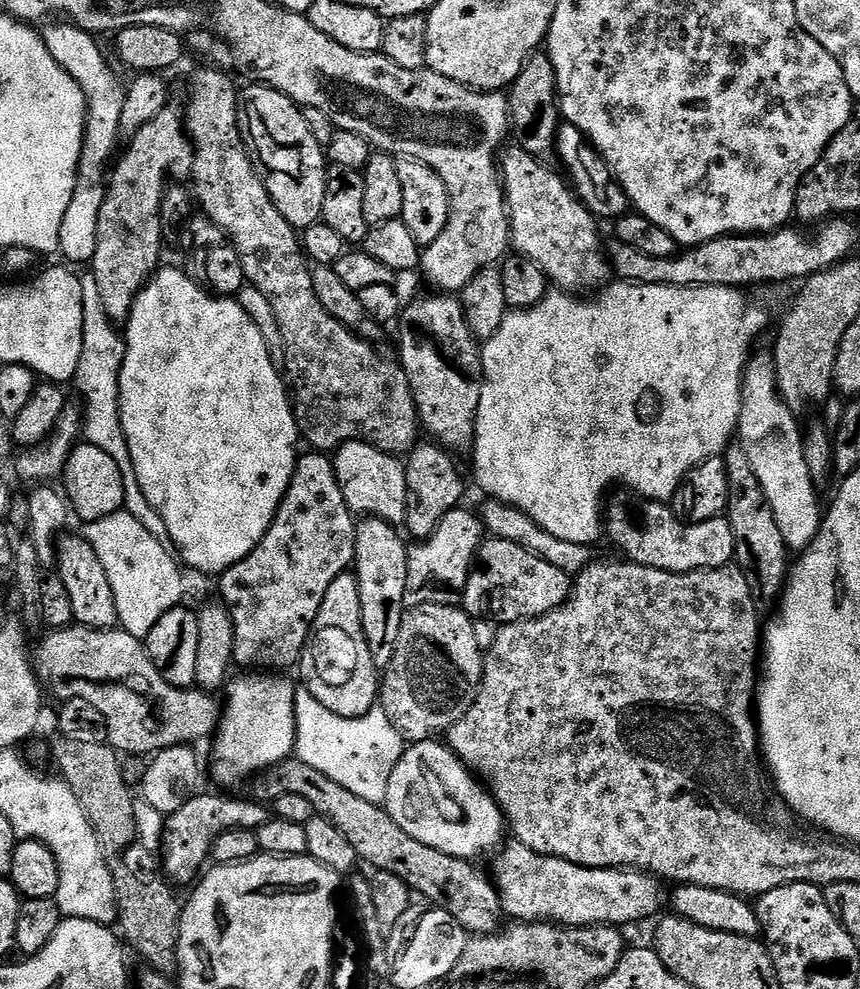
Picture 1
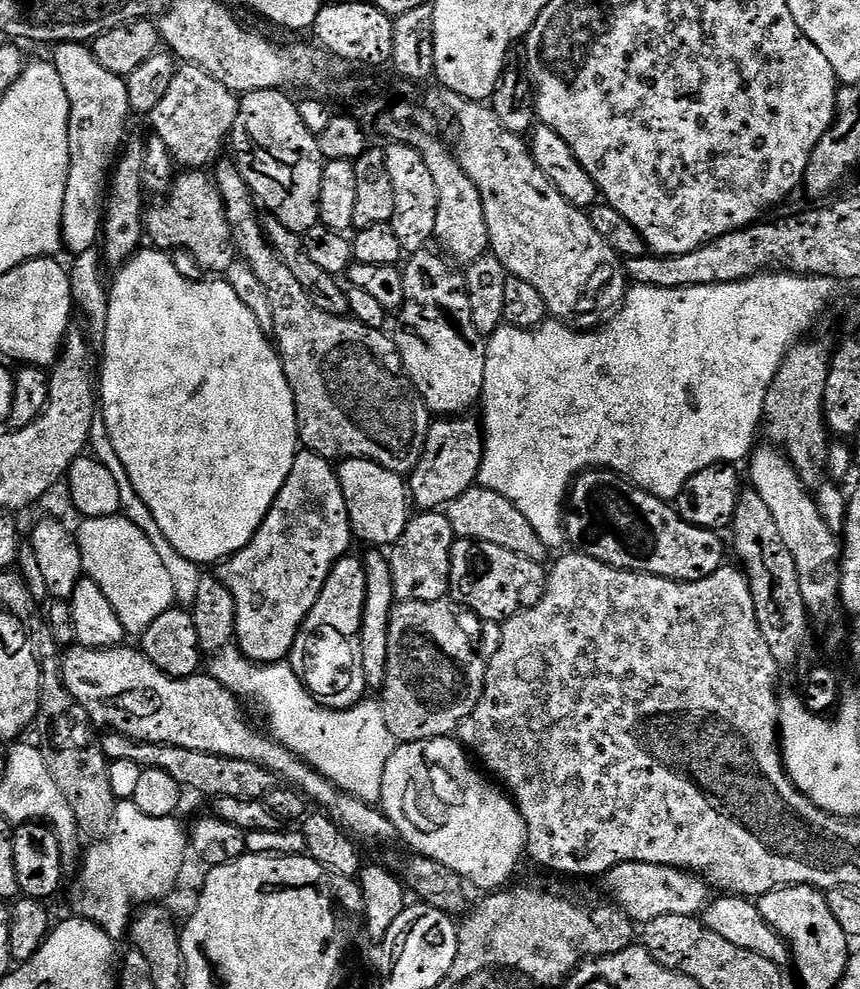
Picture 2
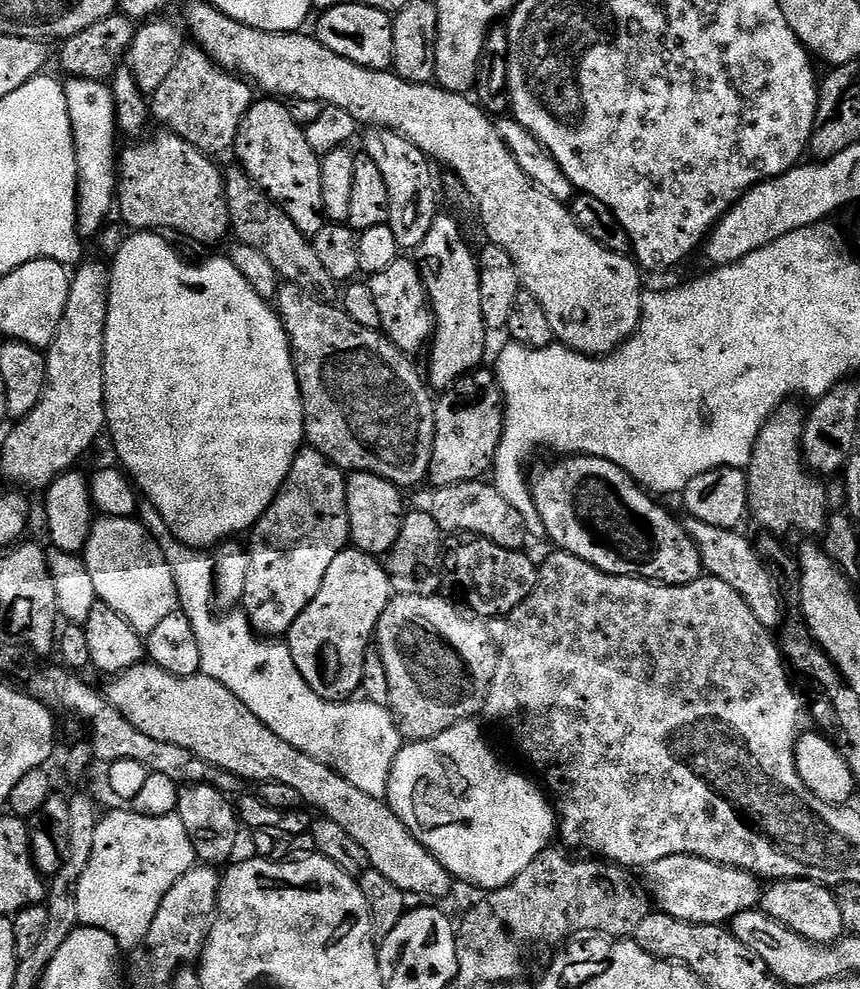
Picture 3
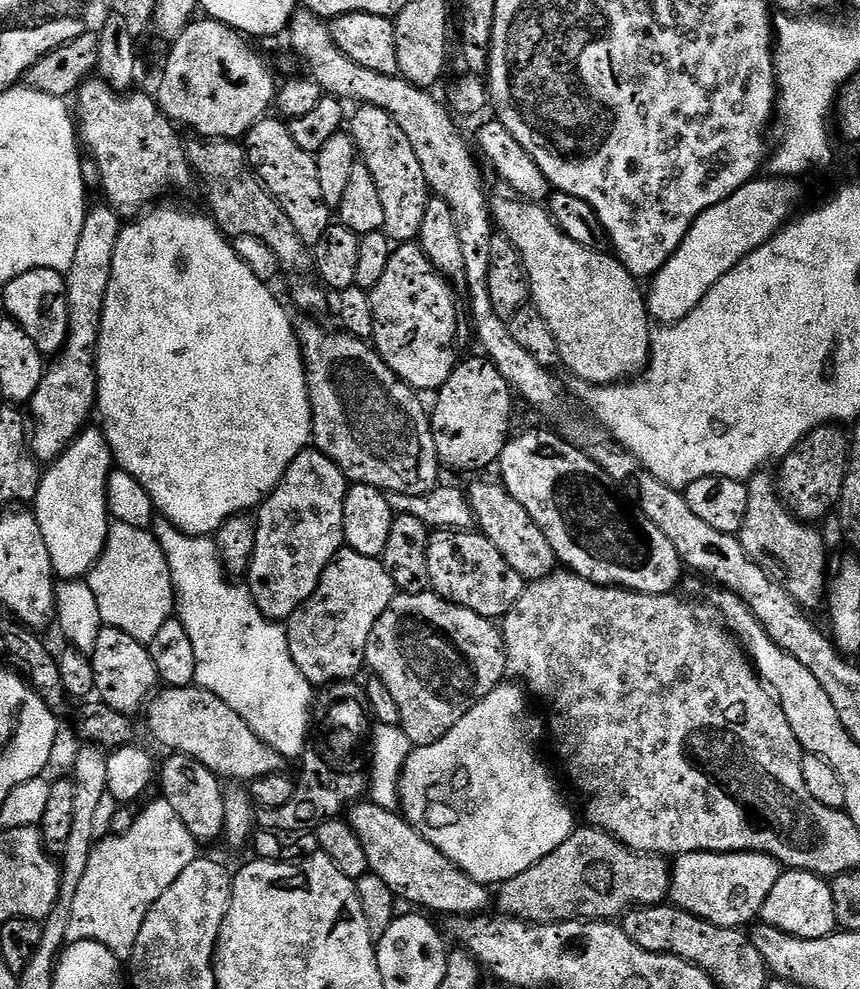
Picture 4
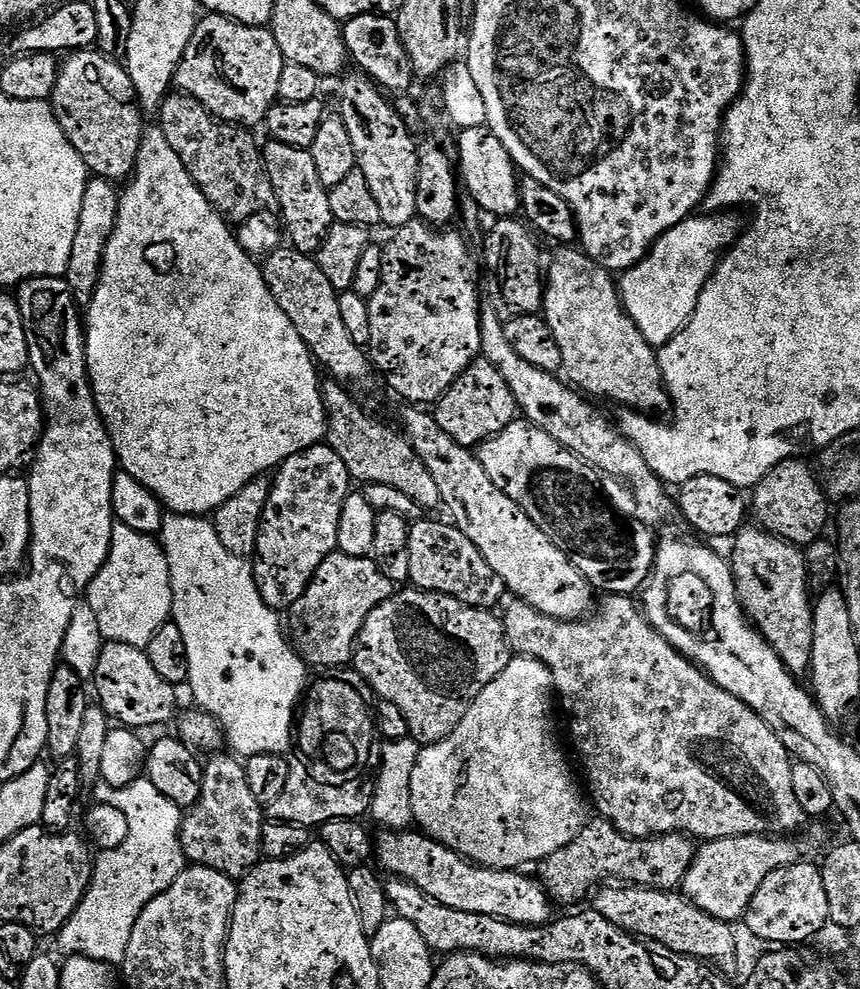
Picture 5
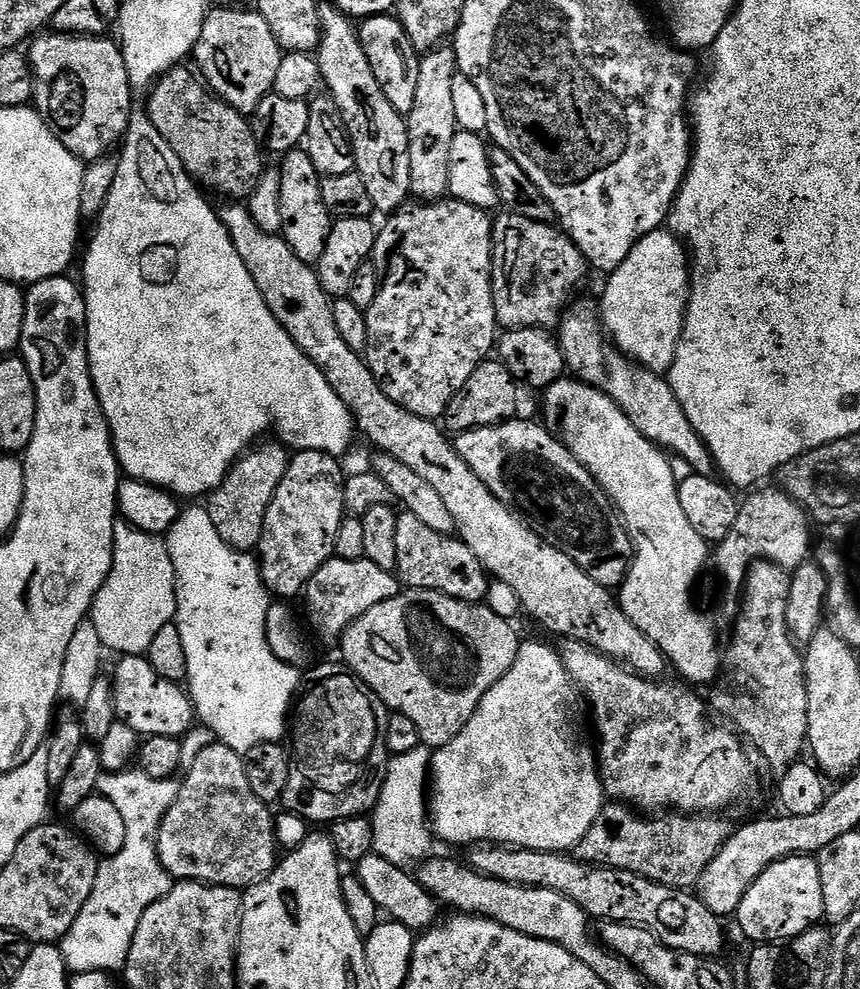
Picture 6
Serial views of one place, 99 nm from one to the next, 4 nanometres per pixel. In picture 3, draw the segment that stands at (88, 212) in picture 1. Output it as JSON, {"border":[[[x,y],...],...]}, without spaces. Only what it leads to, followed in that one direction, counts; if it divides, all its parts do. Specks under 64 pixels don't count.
{"border":[[[68,78],[62,87],[66,94],[66,106],[70,114],[72,141],[76,147],[76,231],[84,238],[100,235],[109,223],[116,202],[116,178],[118,175],[118,121],[112,89],[99,80]]]}

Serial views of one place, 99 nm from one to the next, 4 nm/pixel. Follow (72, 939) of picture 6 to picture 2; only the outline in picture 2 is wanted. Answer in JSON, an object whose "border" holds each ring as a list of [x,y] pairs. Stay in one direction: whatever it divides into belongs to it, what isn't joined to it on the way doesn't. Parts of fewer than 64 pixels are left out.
{"border":[[[131,799],[121,800],[116,805],[109,835],[83,853],[77,913],[97,924],[114,942],[129,935],[138,906],[163,901],[163,896],[175,886],[184,868],[184,852],[186,856],[190,848],[189,837],[178,821],[171,816],[150,818]]]}

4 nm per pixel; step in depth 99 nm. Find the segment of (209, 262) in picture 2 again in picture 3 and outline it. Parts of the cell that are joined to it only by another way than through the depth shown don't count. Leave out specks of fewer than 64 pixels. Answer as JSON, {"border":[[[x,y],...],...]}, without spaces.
{"border":[[[159,130],[149,140],[132,142],[128,149],[118,156],[118,175],[116,178],[116,202],[119,219],[132,230],[148,229],[157,234],[177,232],[196,244],[220,244],[229,239],[232,223],[226,206],[226,190],[222,168],[215,164],[213,157],[202,152],[181,136],[167,130]]]}

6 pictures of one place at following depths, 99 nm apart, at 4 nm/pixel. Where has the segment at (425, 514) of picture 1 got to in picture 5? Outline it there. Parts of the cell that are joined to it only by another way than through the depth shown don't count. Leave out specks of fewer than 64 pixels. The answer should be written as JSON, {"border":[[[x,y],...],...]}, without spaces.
{"border":[[[477,358],[473,364],[446,390],[444,397],[436,401],[434,415],[438,426],[464,448],[479,449],[490,438],[497,436],[506,426],[518,419],[516,399],[506,384],[506,378],[486,359]]]}

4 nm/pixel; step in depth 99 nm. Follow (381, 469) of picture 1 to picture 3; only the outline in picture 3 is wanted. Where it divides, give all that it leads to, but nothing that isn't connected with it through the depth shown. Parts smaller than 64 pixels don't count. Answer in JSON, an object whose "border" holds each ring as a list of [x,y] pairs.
{"border":[[[353,472],[347,477],[347,482],[346,506],[348,507],[351,543],[358,550],[362,550],[371,556],[387,557],[389,550],[394,546],[394,542],[398,542],[398,534],[402,530],[402,522],[406,511],[405,493],[398,485],[390,483],[386,478],[378,478],[378,474],[370,474],[369,472]]]}

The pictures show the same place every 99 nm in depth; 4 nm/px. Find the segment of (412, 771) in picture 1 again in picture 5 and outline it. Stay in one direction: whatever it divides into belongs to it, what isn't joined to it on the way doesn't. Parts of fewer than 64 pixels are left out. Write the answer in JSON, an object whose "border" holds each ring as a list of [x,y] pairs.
{"border":[[[516,654],[516,655],[513,655],[513,658],[512,658],[512,660],[511,660],[511,661],[510,661],[510,662],[509,662],[509,664],[508,664],[508,665],[507,665],[507,666],[506,666],[506,670],[502,670],[502,674],[501,674],[501,675],[500,675],[500,676],[499,676],[499,677],[498,677],[498,678],[494,678],[494,682],[490,682],[490,686],[486,686],[486,690],[482,690],[482,694],[478,694],[478,698],[477,698],[477,699],[476,699],[476,700],[475,700],[475,701],[474,701],[474,703],[473,703],[473,704],[472,704],[472,705],[471,705],[471,706],[470,706],[470,710],[466,710],[466,718],[462,718],[462,722],[458,722],[458,726],[457,726],[457,727],[456,727],[456,728],[455,728],[455,729],[454,729],[454,730],[453,730],[453,732],[452,732],[452,733],[450,733],[450,735],[448,735],[448,736],[447,736],[447,737],[446,737],[446,738],[445,738],[445,739],[444,739],[444,740],[440,740],[440,741],[438,741],[438,742],[437,742],[437,743],[436,743],[436,744],[430,744],[430,745],[427,745],[427,746],[424,746],[424,747],[421,747],[421,749],[420,749],[420,757],[419,757],[419,758],[418,758],[418,762],[417,762],[417,763],[416,763],[416,765],[415,765],[415,766],[414,766],[414,774],[413,774],[413,775],[412,775],[412,778],[411,778],[411,798],[412,798],[412,819],[413,819],[413,821],[415,821],[415,823],[416,823],[416,824],[417,824],[417,825],[419,825],[419,827],[420,827],[420,828],[421,828],[421,829],[423,829],[423,831],[424,831],[424,832],[425,832],[425,833],[427,833],[427,835],[429,835],[429,836],[431,836],[431,837],[432,837],[432,839],[434,839],[434,840],[436,840],[436,841],[437,841],[437,842],[438,842],[438,843],[440,843],[440,844],[444,844],[444,845],[445,845],[445,846],[447,846],[447,848],[449,848],[449,849],[450,849],[450,850],[454,850],[454,851],[455,851],[455,852],[456,852],[456,853],[458,853],[458,855],[459,855],[459,856],[462,856],[462,857],[464,857],[464,859],[465,859],[465,860],[471,860],[471,861],[472,861],[472,863],[474,863],[474,864],[481,864],[481,865],[482,865],[482,866],[483,866],[483,867],[484,867],[484,868],[506,868],[506,869],[509,869],[509,870],[520,870],[520,869],[523,869],[523,868],[524,868],[524,867],[525,867],[525,866],[524,866],[524,865],[523,865],[523,864],[532,864],[532,863],[533,863],[533,864],[532,864],[532,865],[535,865],[535,864],[536,864],[536,863],[537,863],[537,862],[539,862],[539,861],[542,861],[542,860],[544,860],[544,859],[545,859],[545,858],[547,858],[547,856],[549,856],[549,855],[550,855],[550,854],[554,854],[554,853],[555,853],[555,852],[557,852],[557,851],[558,851],[558,850],[562,850],[562,849],[563,849],[563,848],[564,848],[564,847],[566,847],[566,846],[567,846],[567,845],[568,845],[568,844],[569,844],[569,843],[570,843],[570,842],[574,842],[574,838],[575,838],[575,837],[576,837],[576,836],[577,836],[577,834],[579,834],[579,833],[580,833],[580,832],[581,832],[581,830],[582,830],[582,829],[583,829],[583,828],[584,828],[584,826],[585,826],[585,824],[587,824],[587,823],[588,823],[588,821],[589,821],[589,819],[590,819],[590,813],[588,813],[588,808],[589,808],[589,812],[590,812],[590,804],[589,804],[589,801],[588,801],[588,800],[587,800],[587,799],[586,799],[586,796],[585,796],[585,793],[584,793],[584,792],[583,792],[583,791],[582,791],[582,788],[581,788],[581,792],[582,792],[582,793],[580,793],[580,788],[579,788],[579,786],[578,786],[578,785],[576,785],[576,780],[575,780],[575,778],[574,778],[574,777],[572,777],[572,768],[571,768],[571,766],[570,766],[570,765],[568,765],[568,760],[567,760],[567,758],[566,758],[566,757],[564,757],[564,752],[563,752],[563,750],[562,750],[562,749],[560,749],[560,744],[559,744],[559,742],[558,742],[558,741],[556,741],[556,728],[555,728],[555,726],[554,726],[554,725],[552,725],[552,696],[553,696],[553,700],[554,700],[554,683],[553,683],[553,680],[552,680],[552,672],[551,672],[551,670],[549,670],[549,668],[548,668],[548,667],[546,667],[546,665],[544,665],[544,664],[543,664],[543,663],[542,663],[542,662],[541,662],[541,661],[540,661],[540,660],[536,660],[536,659],[534,659],[534,658],[533,658],[533,656],[522,656],[522,655],[519,655],[519,654]]]}

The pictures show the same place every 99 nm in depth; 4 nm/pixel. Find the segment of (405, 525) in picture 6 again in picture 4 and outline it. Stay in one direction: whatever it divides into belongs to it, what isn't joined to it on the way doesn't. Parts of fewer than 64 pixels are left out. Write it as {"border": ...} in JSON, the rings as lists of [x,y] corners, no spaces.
{"border":[[[436,530],[428,537],[426,550],[426,570],[430,570],[428,579],[431,591],[451,604],[462,606],[466,610],[474,610],[474,614],[482,614],[482,618],[496,622],[499,621],[522,598],[526,581],[502,554],[488,541],[483,534],[476,530]]]}

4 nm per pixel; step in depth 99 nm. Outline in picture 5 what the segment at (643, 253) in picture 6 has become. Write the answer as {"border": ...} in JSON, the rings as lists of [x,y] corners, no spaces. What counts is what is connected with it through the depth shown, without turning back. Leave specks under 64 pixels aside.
{"border":[[[720,210],[715,214],[708,214],[712,216],[700,216],[701,214],[693,214],[688,219],[683,220],[678,226],[674,226],[670,230],[666,230],[666,234],[662,234],[662,238],[658,238],[658,242],[648,251],[647,255],[644,256],[644,260],[634,267],[629,268],[627,272],[623,273],[619,277],[618,287],[620,289],[620,300],[624,303],[624,309],[627,310],[628,316],[631,317],[632,321],[642,330],[642,334],[646,338],[646,342],[650,342],[652,347],[659,350],[668,344],[681,332],[690,322],[690,318],[696,312],[696,307],[700,301],[700,295],[702,290],[707,286],[708,280],[716,272],[716,267],[720,265],[720,261],[724,259],[724,253],[740,239],[742,235],[742,224],[740,228],[740,220],[735,211],[732,210]]]}

